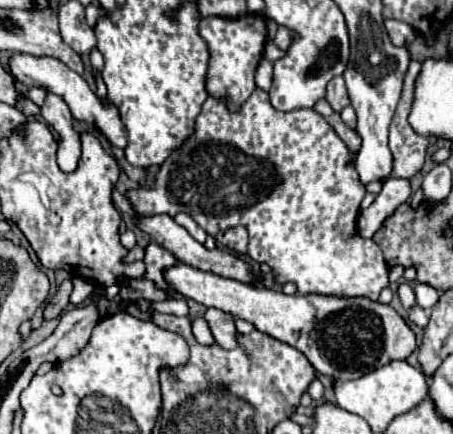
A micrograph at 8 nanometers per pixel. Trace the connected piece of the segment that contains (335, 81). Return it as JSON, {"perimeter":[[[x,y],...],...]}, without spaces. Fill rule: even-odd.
{"perimeter":[[[336,76],[336,78],[332,78],[328,82],[328,86],[326,86],[326,100],[330,102],[330,106],[336,112],[342,112],[350,104],[350,96],[348,96],[348,90],[346,90],[346,84],[344,84],[342,76]]]}

